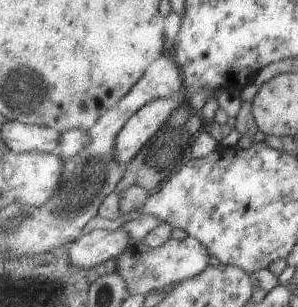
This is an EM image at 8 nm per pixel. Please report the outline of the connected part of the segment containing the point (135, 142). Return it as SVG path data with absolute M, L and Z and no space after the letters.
M164 97L140 107L115 137L115 159L128 164L181 106L181 99Z

